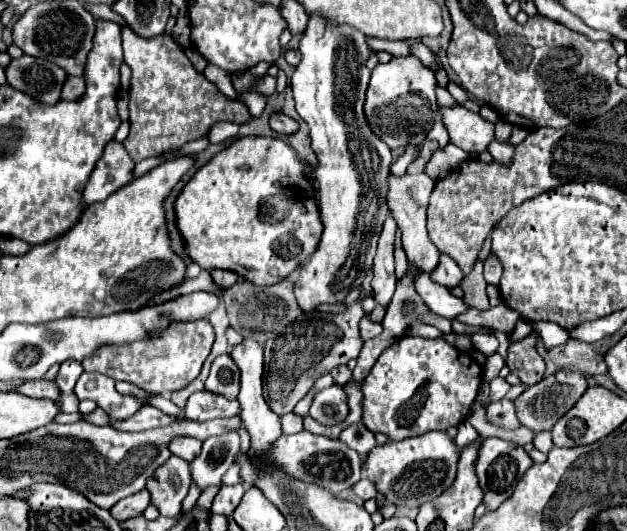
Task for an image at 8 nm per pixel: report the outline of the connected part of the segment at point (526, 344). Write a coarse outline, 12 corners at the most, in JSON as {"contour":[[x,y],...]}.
{"contour":[[538,332],[508,346],[508,368],[524,384],[538,384],[544,360]]}

